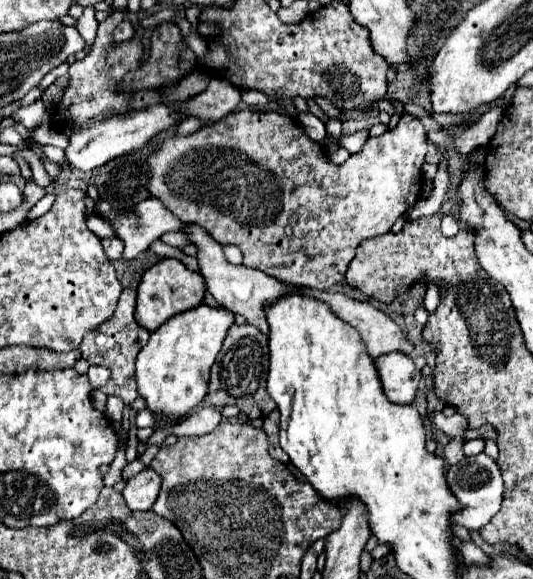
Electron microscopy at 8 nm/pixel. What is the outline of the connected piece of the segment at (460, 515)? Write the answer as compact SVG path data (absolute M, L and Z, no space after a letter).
M476 454L476 456L466 456L458 464L450 466L446 472L448 486L456 500L462 504L462 510L452 512L452 518L456 524L466 526L468 530L480 530L484 524L492 520L492 516L500 510L502 502L502 476L498 470L498 464L486 456L486 454Z

